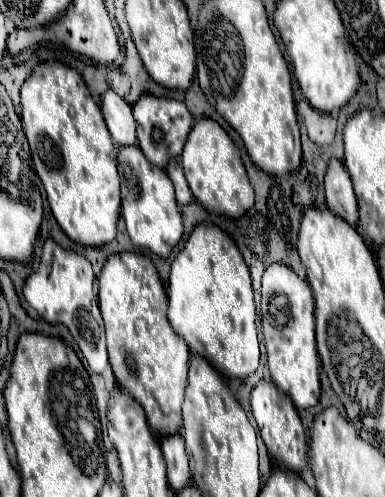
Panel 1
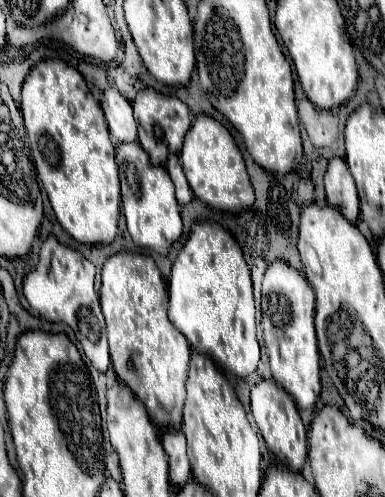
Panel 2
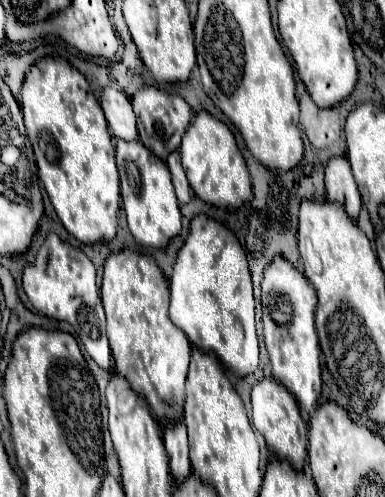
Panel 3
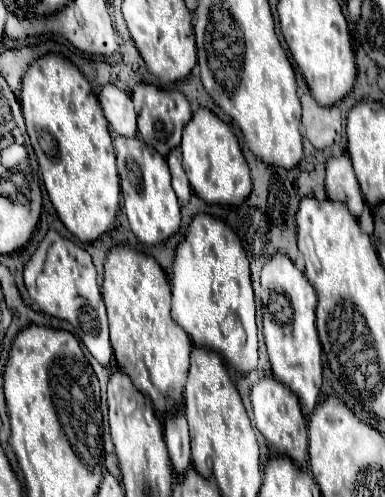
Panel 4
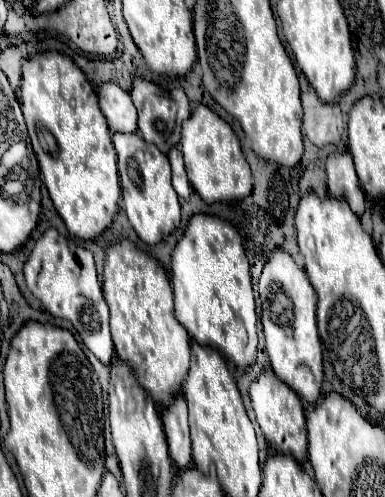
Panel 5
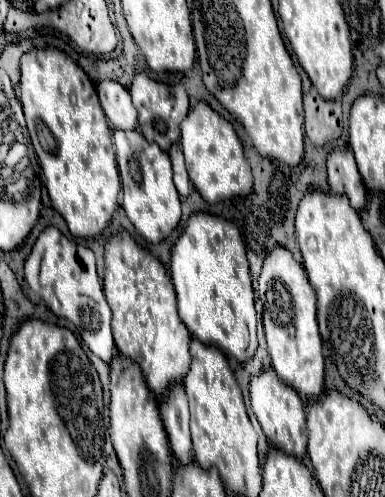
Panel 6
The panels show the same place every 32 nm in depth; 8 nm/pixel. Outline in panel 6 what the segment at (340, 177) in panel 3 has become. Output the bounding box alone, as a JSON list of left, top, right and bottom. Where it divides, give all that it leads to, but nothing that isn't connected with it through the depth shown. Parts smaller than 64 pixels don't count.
[326,148,366,210]

